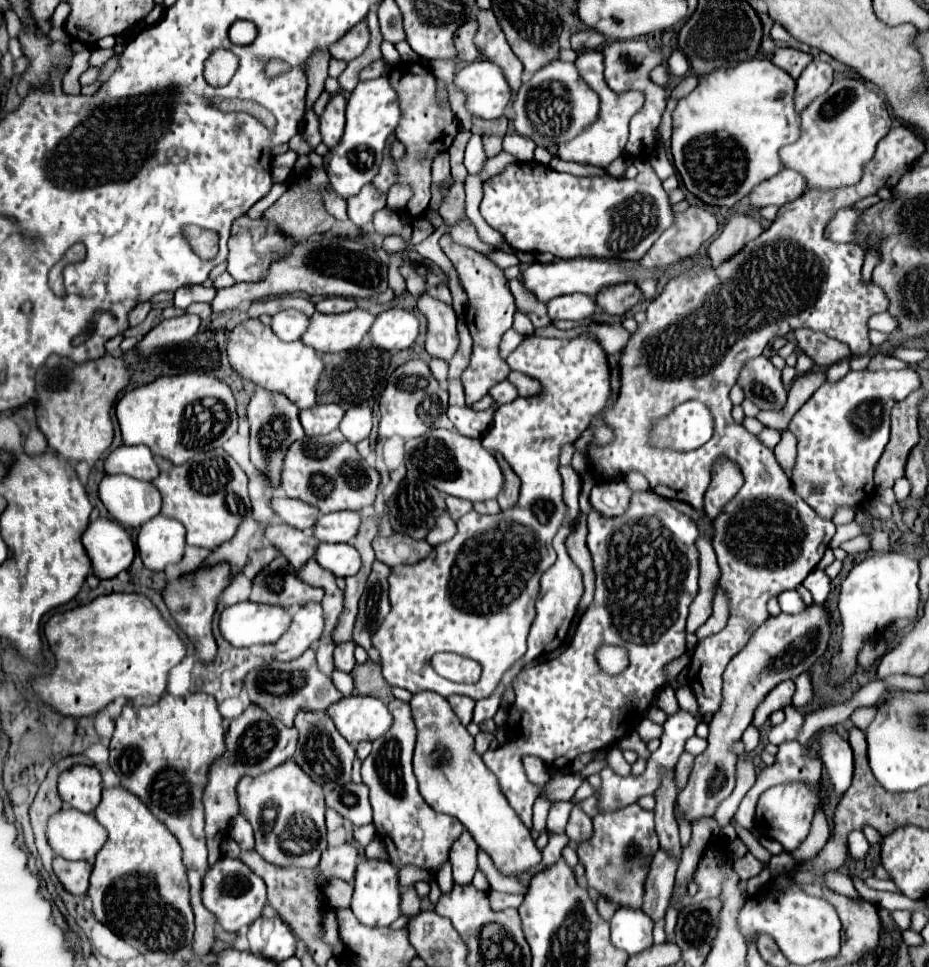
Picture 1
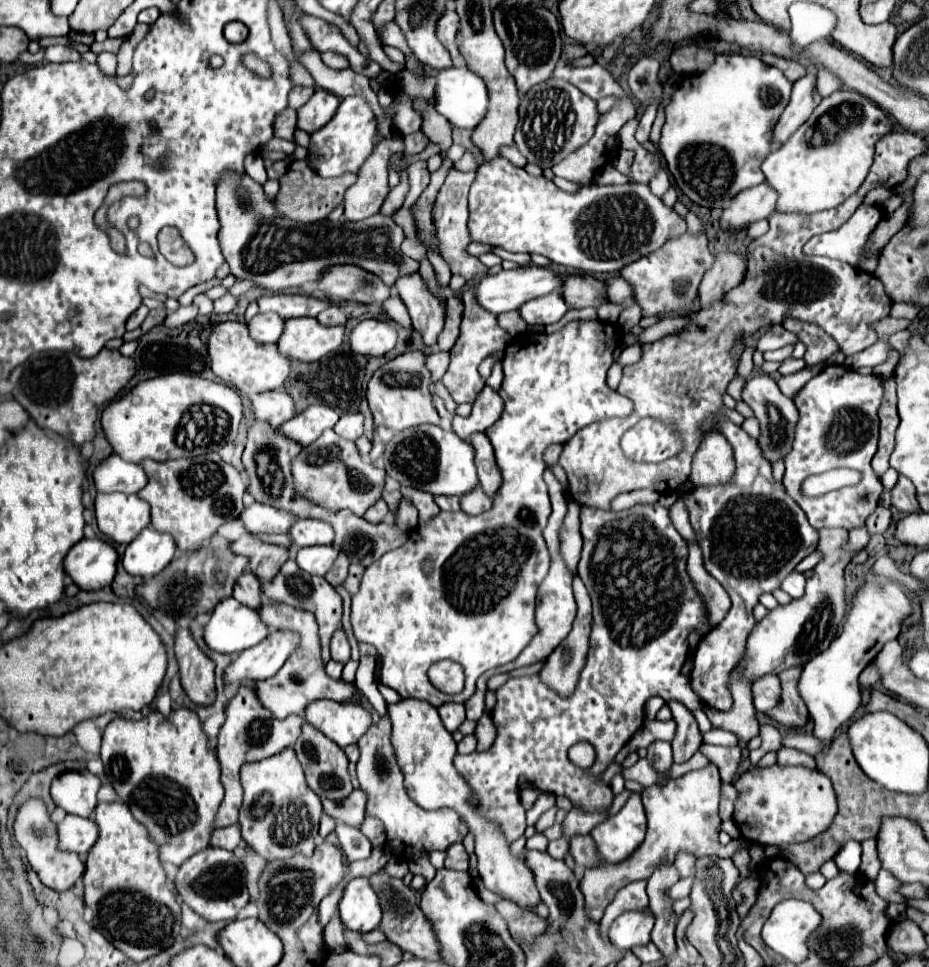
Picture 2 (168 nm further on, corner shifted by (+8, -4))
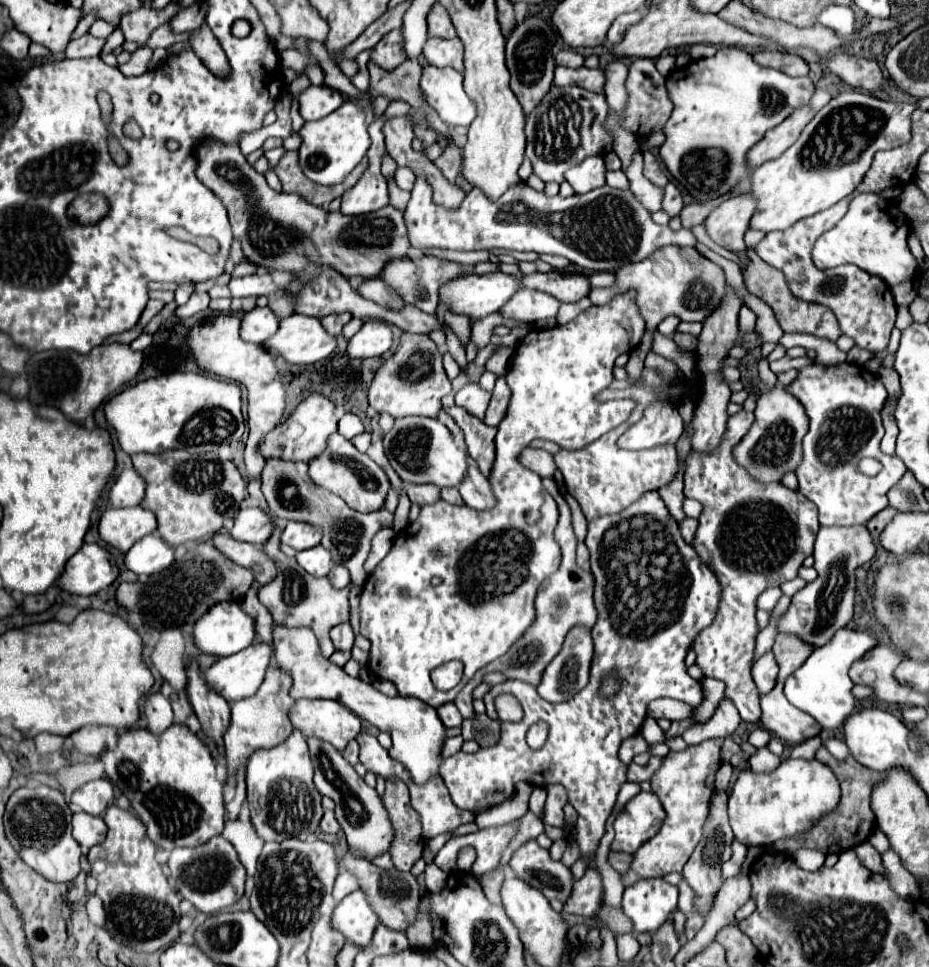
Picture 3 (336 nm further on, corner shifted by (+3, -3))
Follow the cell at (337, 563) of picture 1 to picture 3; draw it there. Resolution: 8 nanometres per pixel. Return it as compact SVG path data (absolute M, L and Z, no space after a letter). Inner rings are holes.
M316 545L308 551L300 551L296 555L296 561L312 577L326 577L330 573L330 567L332 567L330 553L322 545Z

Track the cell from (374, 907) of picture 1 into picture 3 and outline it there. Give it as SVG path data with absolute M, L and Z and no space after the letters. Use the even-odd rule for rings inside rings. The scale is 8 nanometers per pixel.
M358 889L344 897L332 913L332 927L340 931L346 941L366 947L378 925L378 915L372 911L364 893Z

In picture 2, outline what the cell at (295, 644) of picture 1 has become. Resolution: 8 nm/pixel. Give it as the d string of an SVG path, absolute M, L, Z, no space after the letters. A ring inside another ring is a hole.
M275 630L271 632L259 646L251 646L251 650L243 650L231 666L225 670L225 682L231 684L235 680L265 680L271 678L285 660L299 646L299 634L291 630Z

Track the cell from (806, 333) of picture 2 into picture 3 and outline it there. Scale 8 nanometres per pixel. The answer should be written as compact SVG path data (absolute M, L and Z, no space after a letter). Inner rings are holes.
M748 249L746 255L750 261L744 271L744 283L750 293L764 299L774 309L774 315L776 315L780 327L784 329L784 333L810 333L816 337L826 337L830 341L836 341L842 335L840 325L828 307L816 305L816 303L806 303L804 299L792 297L792 293L788 293L788 285L784 281L784 273L780 273L780 269L768 267L768 263L762 261L754 249Z

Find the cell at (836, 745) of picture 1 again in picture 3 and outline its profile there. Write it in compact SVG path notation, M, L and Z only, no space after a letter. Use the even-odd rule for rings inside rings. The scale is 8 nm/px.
M850 627L840 629L836 637L828 641L828 645L814 649L814 653L806 659L806 663L788 677L784 687L788 701L798 709L810 713L824 729L842 727L842 723L854 709L854 695L852 695L854 683L848 677L848 669L874 645L878 645L878 639L868 631L854 631Z

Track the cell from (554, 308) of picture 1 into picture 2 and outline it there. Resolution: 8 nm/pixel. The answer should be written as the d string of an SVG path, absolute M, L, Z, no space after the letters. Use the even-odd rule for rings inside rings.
M547 294L543 298L535 298L531 302L525 302L519 308L521 318L527 324L541 324L541 326L559 322L567 310L569 310L569 306L565 304L561 294Z

